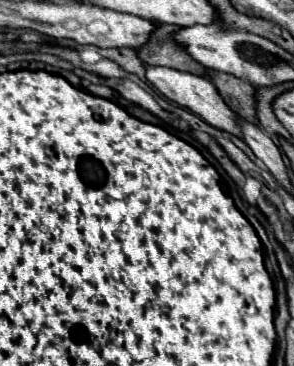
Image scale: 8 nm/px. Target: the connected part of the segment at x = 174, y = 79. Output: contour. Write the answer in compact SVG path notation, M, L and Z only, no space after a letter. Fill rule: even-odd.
M147 67L147 79L169 101L173 101L173 103L177 103L181 107L191 109L193 113L197 113L199 117L203 117L209 125L213 125L213 127L217 127L221 131L227 131L227 133L239 137L239 125L235 125L235 117L237 117L235 111L223 101L223 97L219 95L217 87L209 79L193 75L193 73L181 73L181 71L169 69L169 67Z

